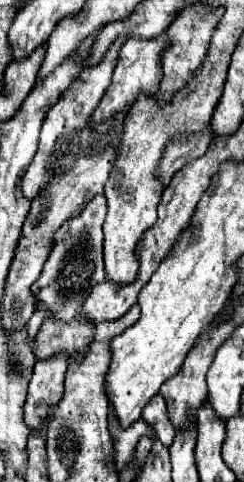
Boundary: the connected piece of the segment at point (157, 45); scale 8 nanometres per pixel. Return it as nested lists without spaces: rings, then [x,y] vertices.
[[[160,33],[158,37],[152,37],[152,39],[142,39],[142,37],[130,37],[120,53],[118,53],[118,63],[116,63],[116,69],[112,73],[112,83],[108,87],[108,91],[104,93],[100,105],[96,107],[94,115],[92,115],[92,121],[94,123],[102,123],[106,121],[108,117],[112,117],[114,113],[118,111],[126,111],[134,105],[134,101],[138,99],[140,93],[146,93],[146,95],[154,95],[158,93],[158,87],[160,87],[160,79],[162,79],[162,53],[168,45],[168,37],[166,33]]]

